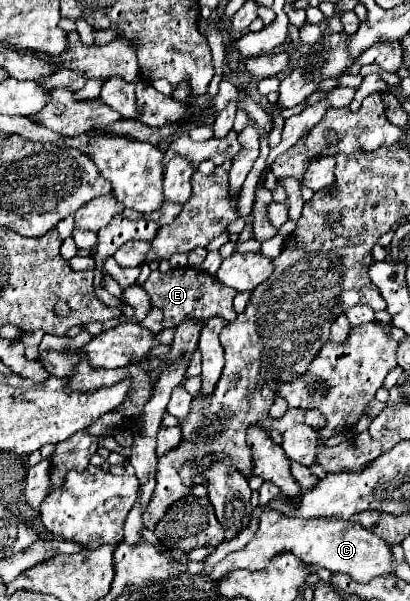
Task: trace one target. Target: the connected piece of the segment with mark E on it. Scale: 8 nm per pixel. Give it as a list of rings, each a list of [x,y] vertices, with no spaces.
[[[190,266],[172,268],[168,274],[156,270],[142,284],[142,288],[150,296],[150,304],[158,306],[164,312],[164,320],[162,320],[164,328],[178,326],[180,320],[186,320],[190,316],[192,318],[202,318],[202,320],[208,320],[212,316],[222,316],[228,322],[232,322],[236,318],[236,312],[232,308],[232,300],[236,296],[236,290],[222,286],[214,276],[210,276],[204,270],[198,272],[196,268],[190,268]]]

